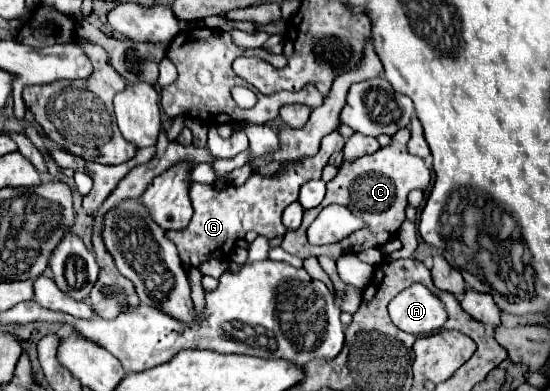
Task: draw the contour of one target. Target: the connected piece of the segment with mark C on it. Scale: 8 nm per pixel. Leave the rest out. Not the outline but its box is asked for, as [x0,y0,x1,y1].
[281,128,431,260]

